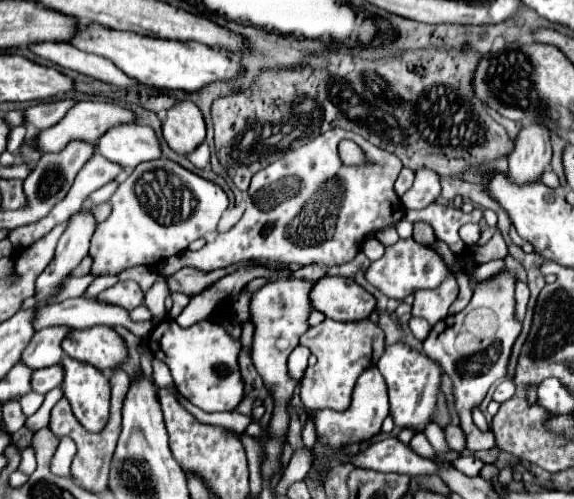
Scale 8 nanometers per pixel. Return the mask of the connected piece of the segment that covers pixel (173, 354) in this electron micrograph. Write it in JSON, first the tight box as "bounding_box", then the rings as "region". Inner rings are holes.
{"bounding_box":[147,319,243,413],"region":[[[165,319],[151,331],[147,343],[153,355],[171,369],[179,393],[199,409],[207,413],[231,411],[243,399],[243,381],[237,365],[239,341],[231,339],[221,325],[199,321],[185,329],[173,319]]]}

